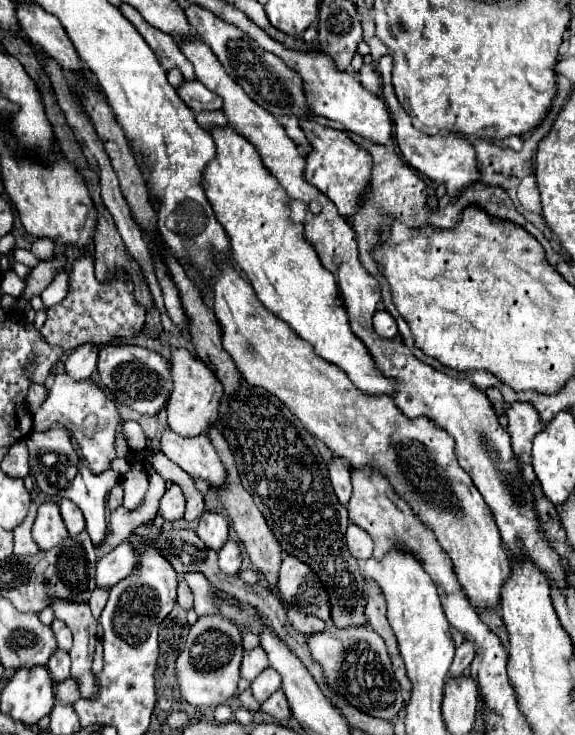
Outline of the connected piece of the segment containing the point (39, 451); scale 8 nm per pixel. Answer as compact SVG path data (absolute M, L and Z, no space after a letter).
M54 428L50 432L30 432L26 436L26 444L30 450L30 474L34 476L38 488L48 496L70 498L82 510L86 518L86 532L90 534L92 542L98 544L104 540L106 530L106 493L117 483L119 475L113 470L106 470L100 475L94 475L90 469L80 463L78 452L72 444L72 438L62 428Z

